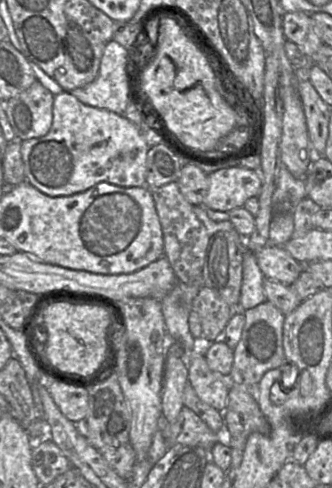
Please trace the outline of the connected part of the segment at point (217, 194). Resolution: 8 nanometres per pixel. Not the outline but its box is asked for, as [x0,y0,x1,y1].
[201,169,261,212]

